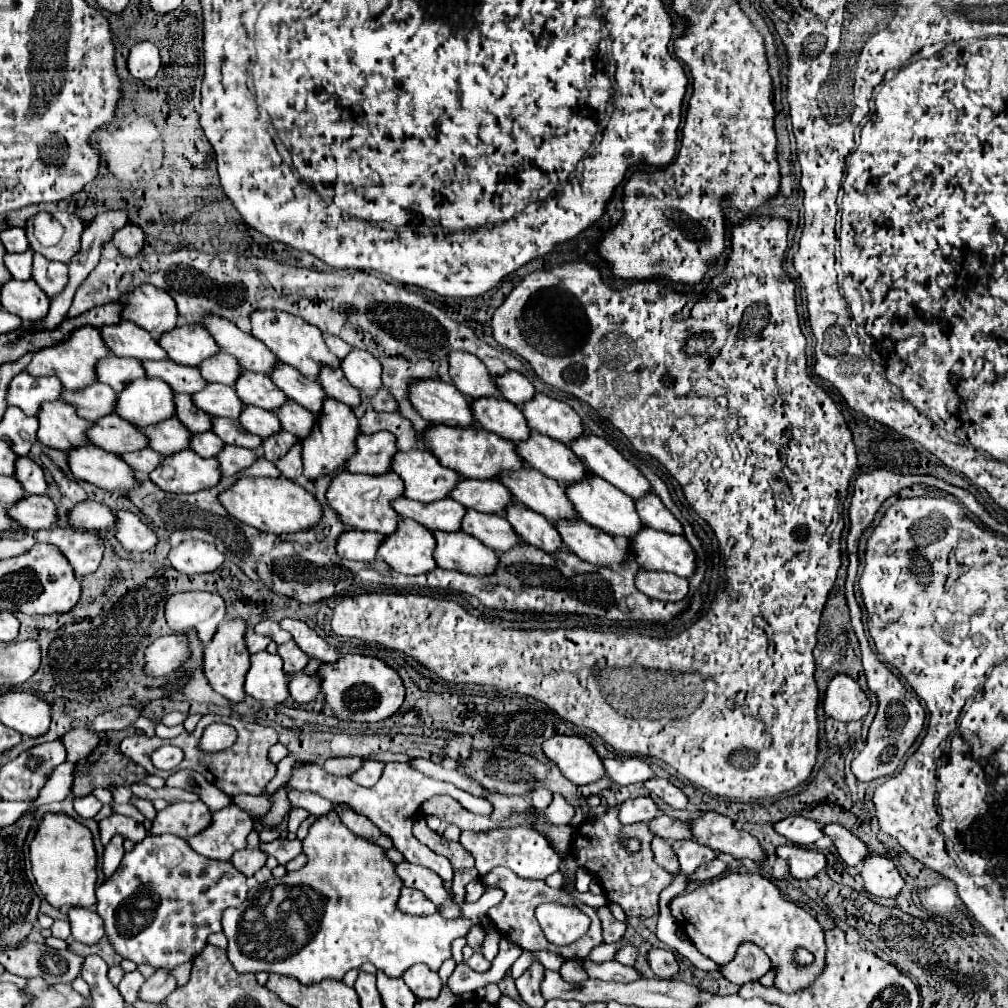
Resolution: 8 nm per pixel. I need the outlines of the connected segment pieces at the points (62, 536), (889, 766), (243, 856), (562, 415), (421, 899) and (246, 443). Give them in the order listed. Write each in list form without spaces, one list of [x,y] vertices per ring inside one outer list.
[[[53,527],[33,533],[35,541],[55,545],[77,577],[97,571],[103,557],[103,539],[95,531],[81,531],[73,527]]]
[[[847,573],[845,597],[847,597],[849,609],[851,609],[851,623],[853,623],[855,635],[861,643],[861,657],[863,657],[867,683],[869,683],[869,689],[875,691],[877,699],[879,699],[879,709],[877,709],[877,715],[871,723],[871,729],[869,729],[869,735],[867,735],[867,741],[865,741],[865,749],[853,759],[851,769],[853,769],[853,773],[859,781],[873,781],[873,779],[889,777],[891,773],[895,773],[895,769],[899,767],[907,749],[915,743],[917,735],[923,729],[925,711],[923,711],[921,703],[917,701],[917,697],[911,691],[907,691],[905,685],[899,681],[899,677],[887,665],[883,665],[877,659],[877,655],[871,651],[869,641],[865,637],[865,631],[863,631],[863,623],[861,623],[861,609],[859,609],[857,599],[855,599],[855,581],[857,581],[857,573]]]
[[[241,849],[231,857],[231,863],[247,877],[251,877],[257,869],[261,869],[265,861],[267,861],[267,855],[261,849]]]
[[[545,393],[533,395],[531,401],[521,405],[521,411],[533,431],[545,433],[565,445],[585,431],[581,417],[565,401],[553,399]]]
[[[409,887],[401,889],[397,909],[407,915],[431,915],[437,911],[437,907],[421,891],[413,891]]]
[[[211,417],[211,431],[215,435],[219,435],[219,439],[227,445],[237,445],[237,447],[245,447],[245,449],[257,449],[261,445],[261,437],[241,429],[239,425],[235,425],[233,419]]]

